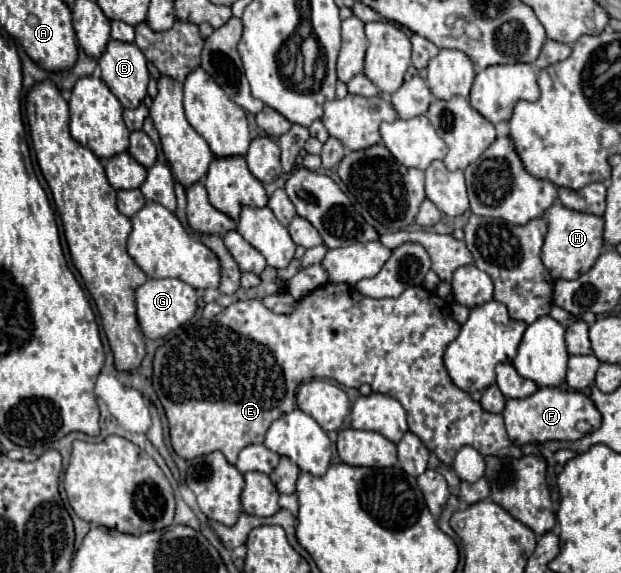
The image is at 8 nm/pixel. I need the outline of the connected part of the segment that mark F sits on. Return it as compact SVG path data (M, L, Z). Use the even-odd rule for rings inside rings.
M557 387L537 389L533 395L525 399L509 399L503 411L503 419L509 439L519 447L547 441L577 441L581 439L581 433L575 429L577 421L587 421L591 426L591 432L601 425L601 415L587 395L579 391L563 391Z

